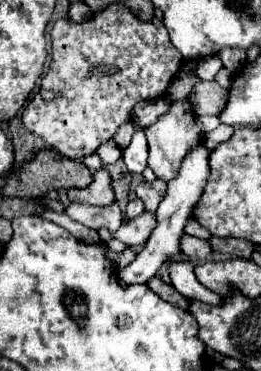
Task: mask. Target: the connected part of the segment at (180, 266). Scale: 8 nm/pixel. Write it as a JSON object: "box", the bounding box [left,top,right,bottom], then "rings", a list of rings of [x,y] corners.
{"box":[168,259,222,305],"rings":[[[170,259],[168,261],[168,273],[170,273],[174,289],[178,293],[182,293],[184,297],[194,297],[194,299],[214,303],[214,305],[218,301],[222,301],[220,295],[208,291],[204,285],[198,283],[196,273],[194,273],[194,265],[190,261],[174,261],[174,259]]]}

